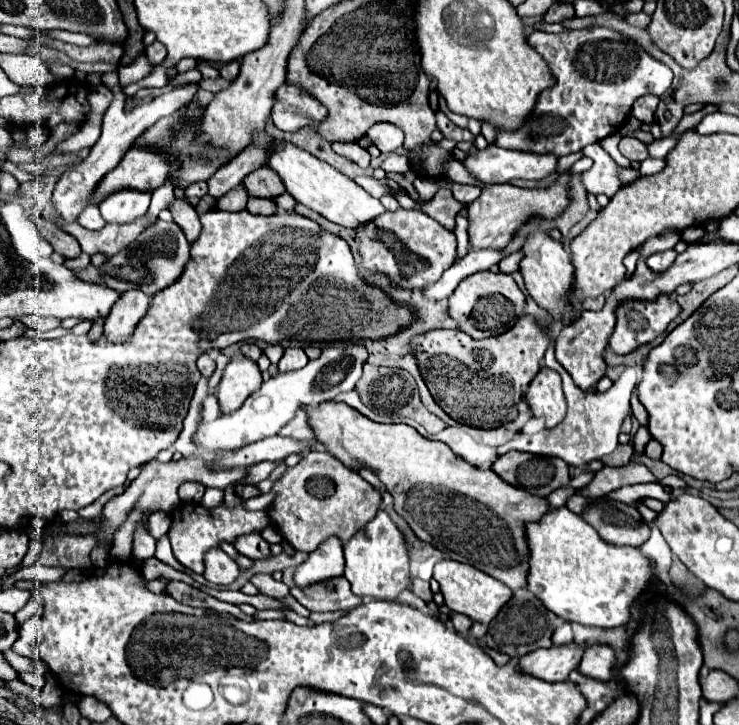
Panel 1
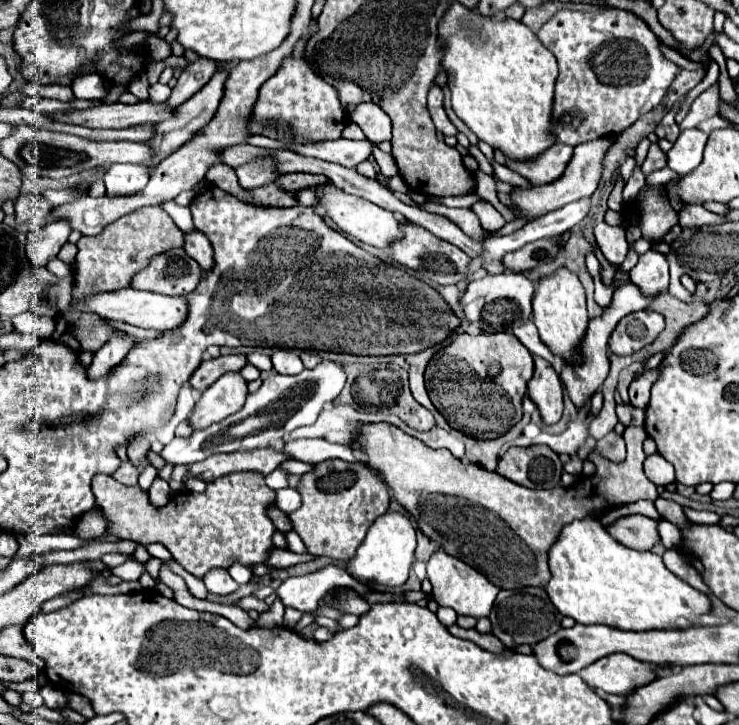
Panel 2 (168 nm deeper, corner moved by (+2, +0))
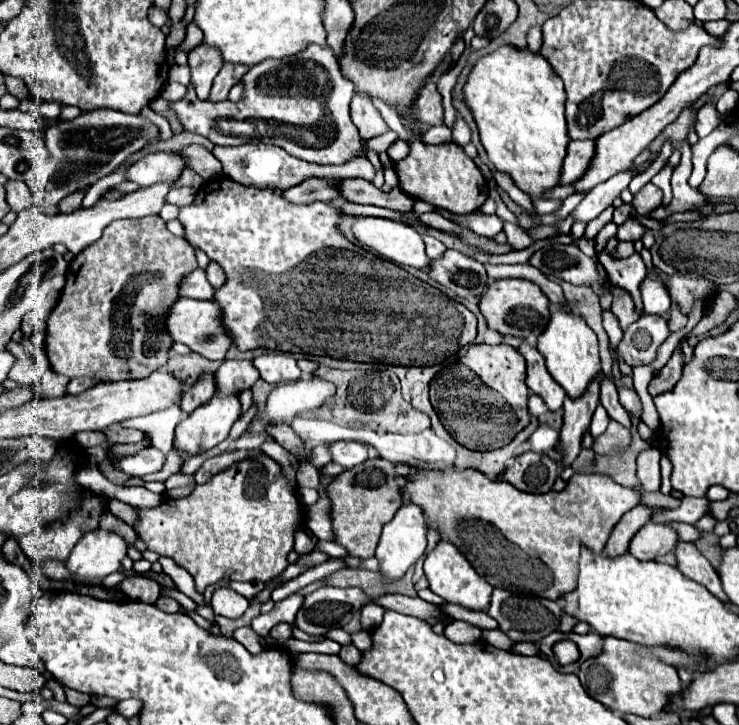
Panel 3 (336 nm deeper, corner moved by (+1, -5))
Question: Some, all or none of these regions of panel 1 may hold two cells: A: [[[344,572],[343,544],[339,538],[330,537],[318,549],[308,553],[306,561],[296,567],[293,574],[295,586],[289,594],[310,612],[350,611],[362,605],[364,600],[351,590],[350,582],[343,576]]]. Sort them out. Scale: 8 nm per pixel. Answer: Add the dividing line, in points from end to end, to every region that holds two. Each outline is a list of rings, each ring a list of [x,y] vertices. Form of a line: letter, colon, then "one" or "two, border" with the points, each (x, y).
A: two, border (342, 576), (332, 577), (329, 580), (312, 584), (306, 588), (299, 588), (295, 585)

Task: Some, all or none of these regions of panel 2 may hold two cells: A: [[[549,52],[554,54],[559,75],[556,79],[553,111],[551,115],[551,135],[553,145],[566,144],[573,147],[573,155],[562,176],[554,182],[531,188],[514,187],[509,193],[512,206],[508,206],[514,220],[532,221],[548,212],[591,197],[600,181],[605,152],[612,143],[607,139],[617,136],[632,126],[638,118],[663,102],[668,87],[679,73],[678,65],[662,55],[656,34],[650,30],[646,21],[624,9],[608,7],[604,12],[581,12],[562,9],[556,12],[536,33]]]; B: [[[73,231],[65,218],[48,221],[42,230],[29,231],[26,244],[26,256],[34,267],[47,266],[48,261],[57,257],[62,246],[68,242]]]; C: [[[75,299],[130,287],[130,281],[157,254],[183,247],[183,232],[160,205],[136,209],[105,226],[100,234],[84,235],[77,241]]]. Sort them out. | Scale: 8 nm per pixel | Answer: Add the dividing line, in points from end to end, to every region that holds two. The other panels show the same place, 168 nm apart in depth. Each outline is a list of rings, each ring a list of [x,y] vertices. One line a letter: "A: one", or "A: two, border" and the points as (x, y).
A: two, border (606, 137), (599, 137), (573, 147)
B: one
C: one

